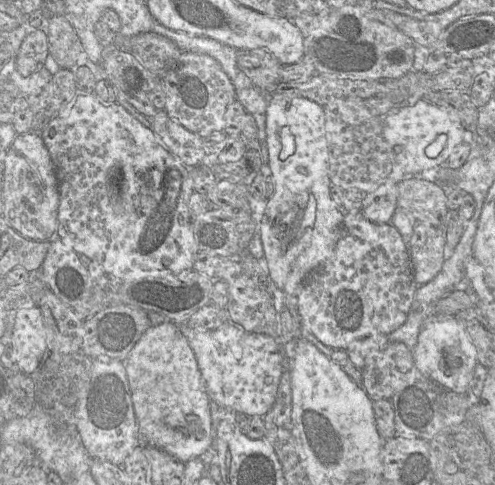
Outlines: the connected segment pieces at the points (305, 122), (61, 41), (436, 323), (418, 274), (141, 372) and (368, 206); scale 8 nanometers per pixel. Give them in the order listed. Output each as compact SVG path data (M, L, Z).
M271 95L266 110L266 144L275 190L260 224L264 259L274 284L286 295L296 296L306 278L332 255L345 215L329 193L323 106L304 97Z
M54 15L50 19L48 43L50 56L60 69L78 67L76 62L83 45L65 15Z
M432 315L424 323L413 350L414 366L447 390L466 393L478 363L477 351L463 324L454 315Z
M416 223L410 239L410 261L418 285L428 283L441 270L444 245L444 228Z
M167 321L150 326L124 362L138 424L139 445L141 441L153 445L183 463L200 458L213 442L210 398L195 354L181 331L180 323Z
M386 179L373 191L365 194L361 211L374 223L389 223L397 207L397 198L397 183Z

